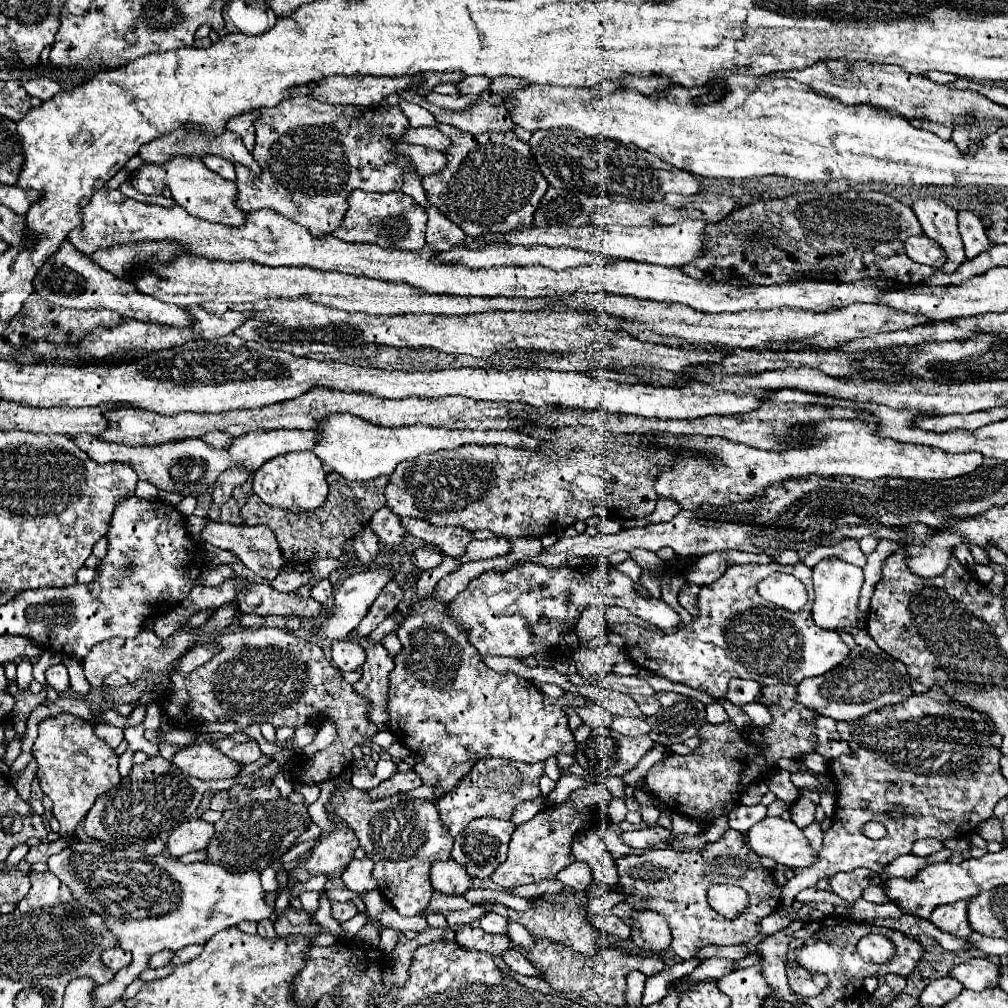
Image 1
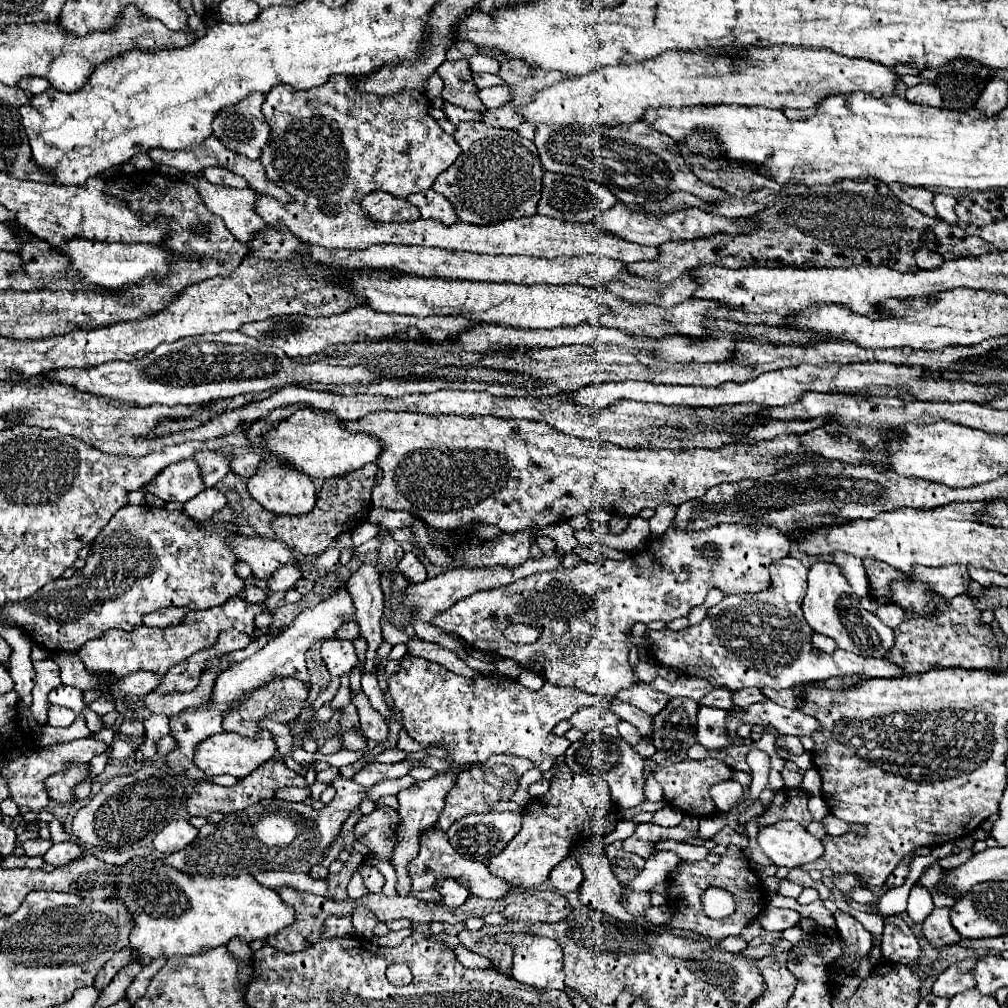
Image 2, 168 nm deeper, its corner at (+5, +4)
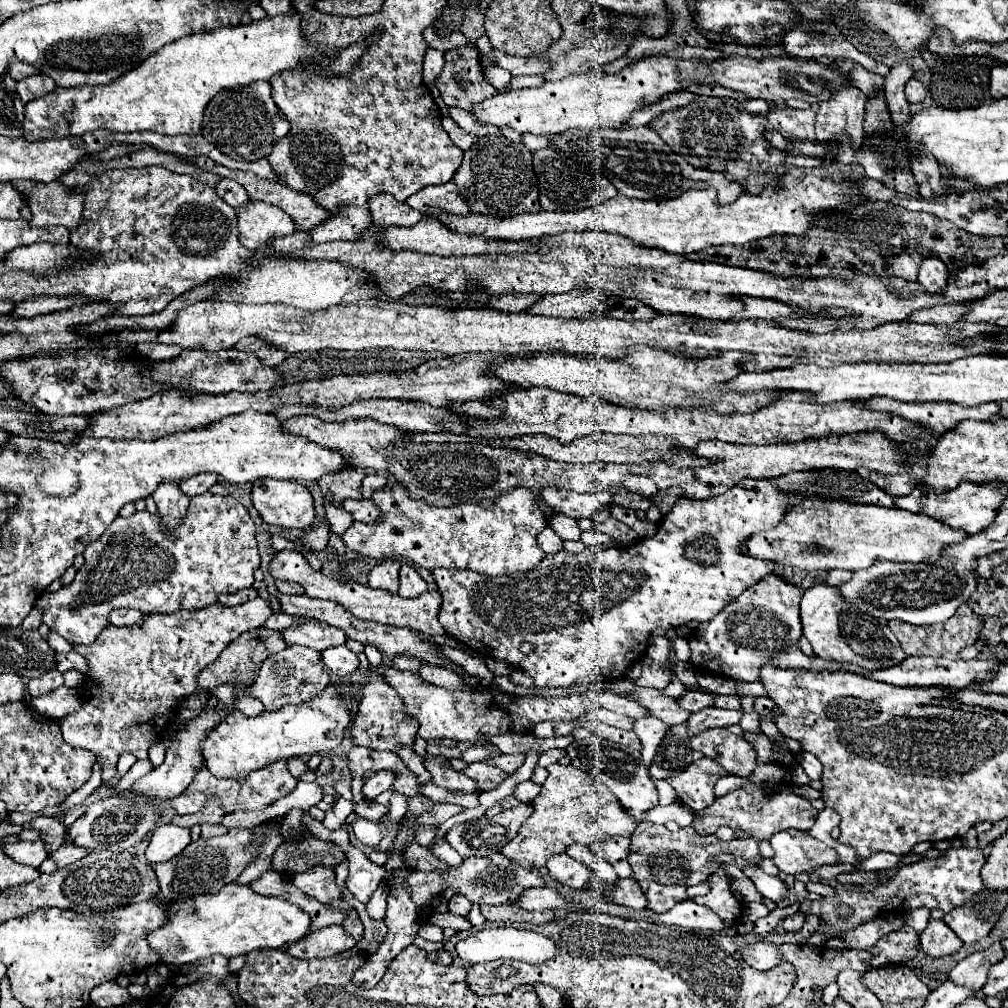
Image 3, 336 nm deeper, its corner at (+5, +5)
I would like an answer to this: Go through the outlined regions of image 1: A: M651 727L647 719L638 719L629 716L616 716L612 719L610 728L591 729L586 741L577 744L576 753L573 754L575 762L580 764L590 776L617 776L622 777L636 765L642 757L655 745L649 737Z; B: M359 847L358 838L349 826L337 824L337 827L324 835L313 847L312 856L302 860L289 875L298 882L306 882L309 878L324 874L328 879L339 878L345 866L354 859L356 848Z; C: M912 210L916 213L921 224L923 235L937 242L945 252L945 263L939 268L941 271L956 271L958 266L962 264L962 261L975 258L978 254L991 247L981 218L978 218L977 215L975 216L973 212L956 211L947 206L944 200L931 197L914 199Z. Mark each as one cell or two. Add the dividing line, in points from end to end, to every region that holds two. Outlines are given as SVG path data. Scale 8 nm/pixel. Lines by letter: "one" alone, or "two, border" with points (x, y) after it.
A: two, border (610, 727), (626, 736), (648, 736)
B: one
C: two, border (957, 211), (957, 231), (964, 249), (964, 255), (967, 258)

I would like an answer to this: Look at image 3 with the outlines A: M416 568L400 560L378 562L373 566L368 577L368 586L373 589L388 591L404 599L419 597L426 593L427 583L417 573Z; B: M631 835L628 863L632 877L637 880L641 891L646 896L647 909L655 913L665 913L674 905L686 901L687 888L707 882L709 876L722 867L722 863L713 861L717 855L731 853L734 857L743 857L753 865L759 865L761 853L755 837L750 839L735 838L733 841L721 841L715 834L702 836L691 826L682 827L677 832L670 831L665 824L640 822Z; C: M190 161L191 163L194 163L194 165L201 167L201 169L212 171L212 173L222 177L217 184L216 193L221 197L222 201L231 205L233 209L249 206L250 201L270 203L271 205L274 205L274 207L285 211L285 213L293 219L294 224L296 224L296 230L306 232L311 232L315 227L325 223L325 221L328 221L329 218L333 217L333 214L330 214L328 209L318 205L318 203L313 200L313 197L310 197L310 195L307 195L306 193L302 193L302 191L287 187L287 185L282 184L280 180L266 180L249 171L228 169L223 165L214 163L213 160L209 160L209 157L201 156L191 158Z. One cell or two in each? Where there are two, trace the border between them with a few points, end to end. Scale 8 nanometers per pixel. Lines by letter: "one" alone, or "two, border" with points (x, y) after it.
A: two, border (402, 563), (399, 567), (398, 593)
B: one
C: two, border (222, 178), (227, 177), (238, 182), (244, 188), (250, 200)

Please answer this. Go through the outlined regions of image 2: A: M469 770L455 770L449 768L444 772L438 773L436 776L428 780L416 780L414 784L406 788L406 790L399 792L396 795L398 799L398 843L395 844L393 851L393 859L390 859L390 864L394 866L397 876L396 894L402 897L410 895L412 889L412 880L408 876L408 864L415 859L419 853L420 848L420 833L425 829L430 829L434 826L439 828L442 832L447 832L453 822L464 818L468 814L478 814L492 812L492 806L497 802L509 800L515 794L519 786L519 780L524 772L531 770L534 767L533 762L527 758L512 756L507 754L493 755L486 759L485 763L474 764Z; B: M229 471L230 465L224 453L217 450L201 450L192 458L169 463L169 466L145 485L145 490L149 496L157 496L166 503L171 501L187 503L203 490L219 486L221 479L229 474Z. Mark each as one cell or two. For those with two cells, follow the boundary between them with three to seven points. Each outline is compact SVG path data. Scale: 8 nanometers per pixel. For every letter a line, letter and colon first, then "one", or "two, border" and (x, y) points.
A: two, border (460, 773), (456, 776), (444, 797), (444, 806), (436, 819), (435, 825)
B: two, border (195, 456), (201, 480), (206, 488)

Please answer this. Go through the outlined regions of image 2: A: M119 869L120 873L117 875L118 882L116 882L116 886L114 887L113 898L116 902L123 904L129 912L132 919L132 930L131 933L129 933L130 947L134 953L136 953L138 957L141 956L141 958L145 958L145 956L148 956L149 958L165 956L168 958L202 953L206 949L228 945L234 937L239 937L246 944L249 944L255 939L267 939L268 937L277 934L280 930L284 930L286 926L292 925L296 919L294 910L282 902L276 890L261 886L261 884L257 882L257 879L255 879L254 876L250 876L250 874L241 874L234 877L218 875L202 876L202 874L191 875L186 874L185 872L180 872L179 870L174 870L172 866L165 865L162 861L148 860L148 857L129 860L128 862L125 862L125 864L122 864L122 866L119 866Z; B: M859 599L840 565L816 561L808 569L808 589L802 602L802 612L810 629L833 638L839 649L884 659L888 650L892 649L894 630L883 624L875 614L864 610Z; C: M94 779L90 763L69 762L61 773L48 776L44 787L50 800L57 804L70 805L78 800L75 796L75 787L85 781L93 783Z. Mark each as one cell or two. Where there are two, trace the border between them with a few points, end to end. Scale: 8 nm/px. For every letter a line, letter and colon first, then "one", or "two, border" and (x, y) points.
A: one
B: one
C: one

